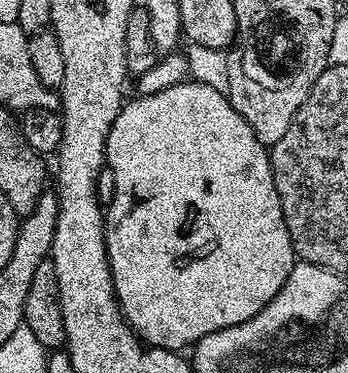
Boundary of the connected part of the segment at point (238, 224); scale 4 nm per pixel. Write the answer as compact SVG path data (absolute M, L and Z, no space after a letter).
M185 81L170 85L170 89L162 89L153 95L140 95L135 98L129 98L120 108L118 117L110 125L110 133L106 137L104 158L106 165L114 173L114 195L106 204L104 217L106 253L114 293L120 303L124 320L147 346L180 353L185 350L183 347L191 348L202 337L218 333L218 329L250 321L250 317L259 313L275 297L278 289L286 285L286 277L290 277L290 269L298 260L296 250L292 248L290 233L286 229L278 189L274 189L269 148L265 147L262 141L258 141L254 129L250 129L248 122L232 108L231 98L223 90L204 83Z

